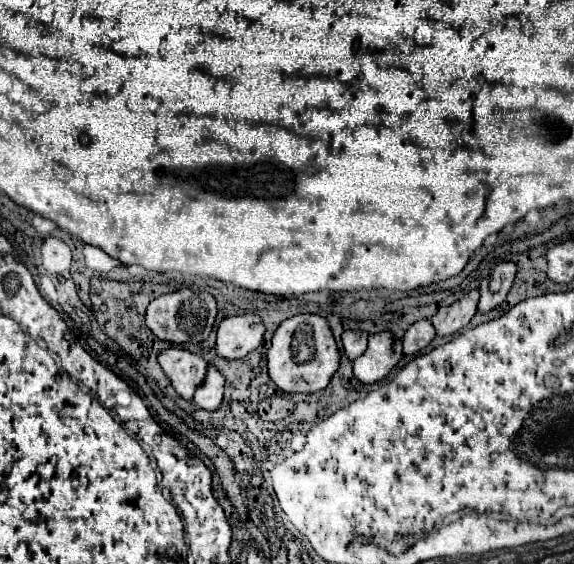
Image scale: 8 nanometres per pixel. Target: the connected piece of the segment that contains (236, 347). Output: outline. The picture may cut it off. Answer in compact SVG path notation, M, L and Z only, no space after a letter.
M256 315L226 317L218 325L216 353L224 359L242 359L262 343L264 325Z

